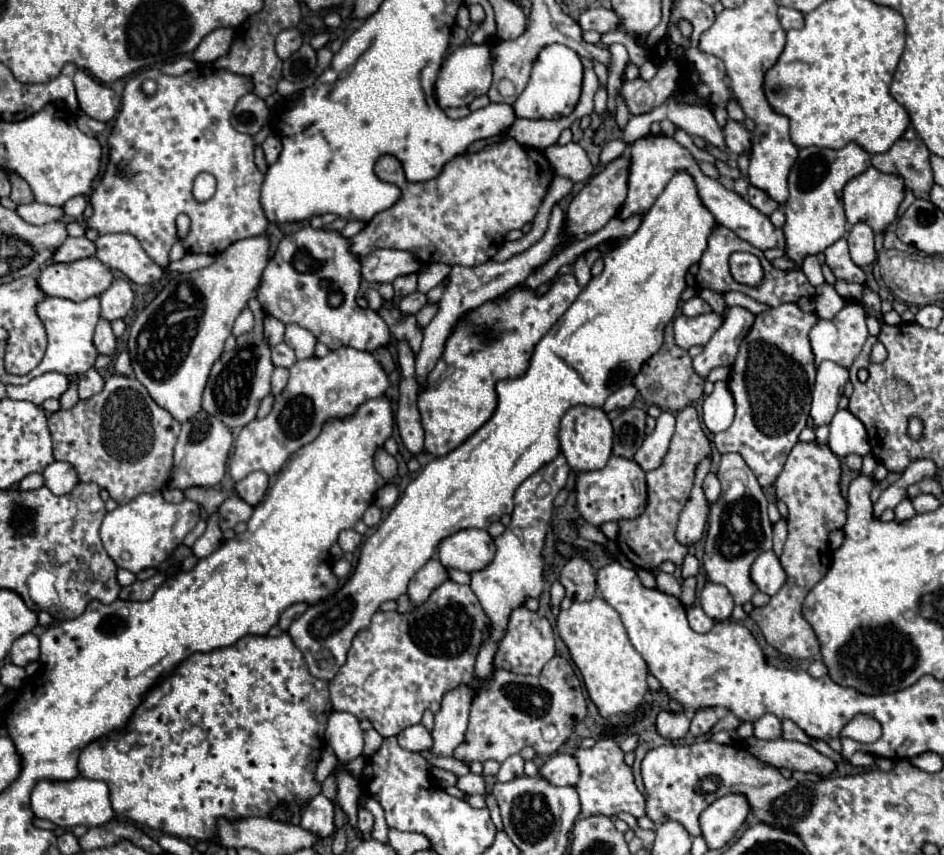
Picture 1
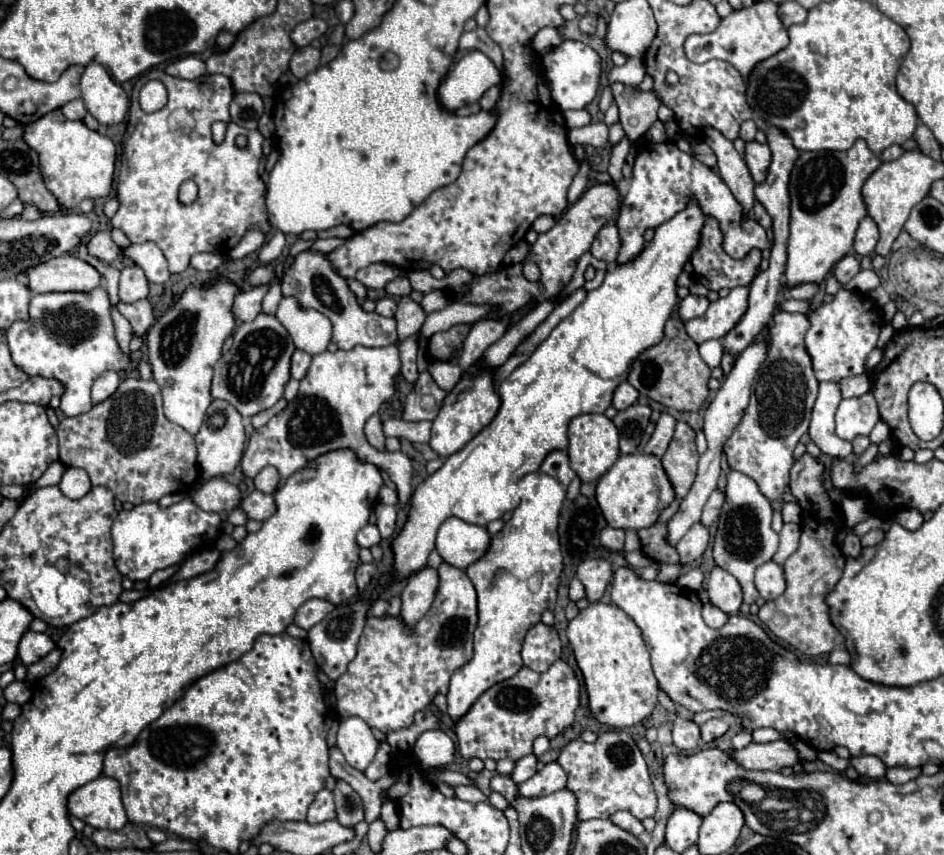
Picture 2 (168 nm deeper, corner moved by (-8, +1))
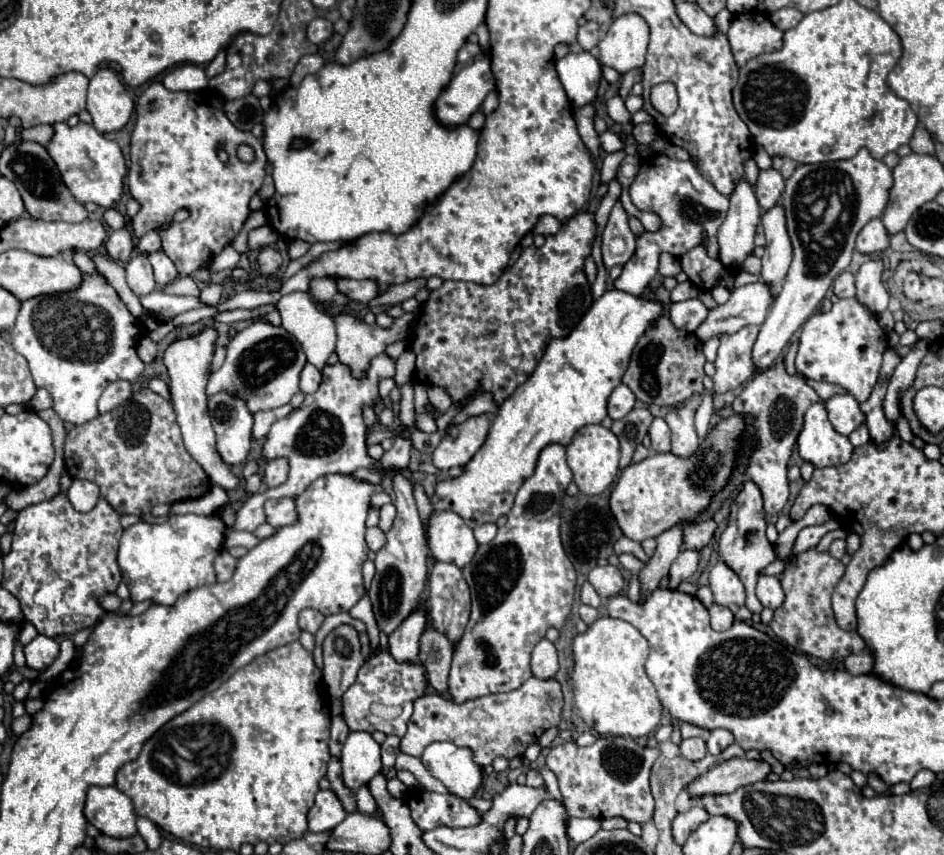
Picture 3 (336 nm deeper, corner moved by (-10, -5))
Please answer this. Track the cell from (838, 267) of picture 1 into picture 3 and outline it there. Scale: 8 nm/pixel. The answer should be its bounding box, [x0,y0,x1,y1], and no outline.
[832,271,856,297]

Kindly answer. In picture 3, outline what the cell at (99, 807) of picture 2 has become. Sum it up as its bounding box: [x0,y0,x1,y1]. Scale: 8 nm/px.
[86,785,136,837]

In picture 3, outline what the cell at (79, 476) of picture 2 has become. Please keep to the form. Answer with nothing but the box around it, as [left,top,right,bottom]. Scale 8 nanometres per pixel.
[66,479,100,511]

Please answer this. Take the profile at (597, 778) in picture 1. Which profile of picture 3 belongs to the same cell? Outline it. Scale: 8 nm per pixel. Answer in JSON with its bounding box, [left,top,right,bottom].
[546,737,660,823]

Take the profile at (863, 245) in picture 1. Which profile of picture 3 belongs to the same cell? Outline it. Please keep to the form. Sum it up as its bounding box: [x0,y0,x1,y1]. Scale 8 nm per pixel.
[856,219,890,255]

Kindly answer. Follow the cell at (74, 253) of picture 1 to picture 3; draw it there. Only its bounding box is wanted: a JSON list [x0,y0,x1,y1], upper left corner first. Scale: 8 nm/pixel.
[104,229,134,263]

